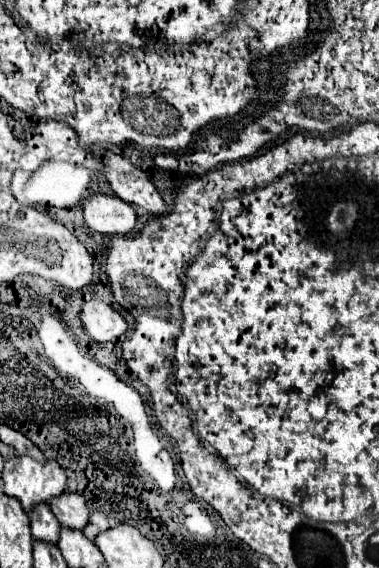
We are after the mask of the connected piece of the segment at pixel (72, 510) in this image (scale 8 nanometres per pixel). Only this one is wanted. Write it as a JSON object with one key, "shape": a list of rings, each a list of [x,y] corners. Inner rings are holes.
{"shape":[[[65,490],[63,496],[55,496],[49,502],[49,508],[53,510],[53,514],[61,522],[61,526],[67,526],[67,528],[81,530],[81,528],[85,528],[85,524],[89,520],[89,510],[87,510],[85,498],[77,492]]]}

